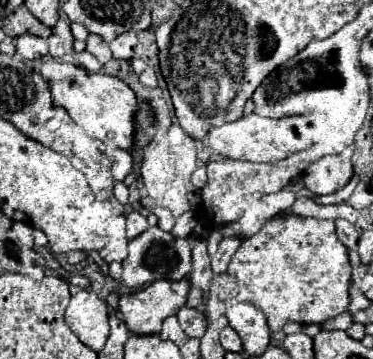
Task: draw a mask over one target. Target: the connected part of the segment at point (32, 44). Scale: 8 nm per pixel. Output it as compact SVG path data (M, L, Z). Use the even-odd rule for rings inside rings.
M24 33L24 35L16 37L16 49L24 59L34 59L38 55L48 53L48 49L44 45L44 39L36 37L36 35L30 35L30 33Z

